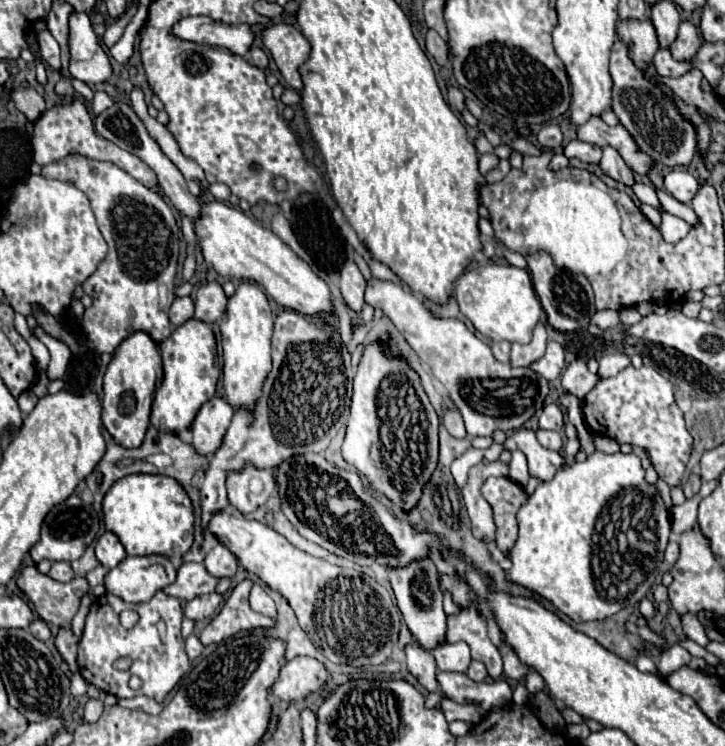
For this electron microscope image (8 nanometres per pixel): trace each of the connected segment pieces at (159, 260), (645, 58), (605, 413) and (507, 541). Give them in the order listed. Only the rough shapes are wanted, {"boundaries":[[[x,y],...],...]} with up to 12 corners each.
{"boundaries":[[[82,154],[42,166],[88,196],[108,244],[82,330],[162,342],[180,228],[154,190]],[[620,20],[618,36],[644,72],[658,40],[650,20]],[[628,366],[584,398],[594,434],[646,448],[680,484],[692,450],[674,386]],[[488,478],[482,496],[494,510],[496,546],[510,554],[516,512],[528,500],[510,478]]]}

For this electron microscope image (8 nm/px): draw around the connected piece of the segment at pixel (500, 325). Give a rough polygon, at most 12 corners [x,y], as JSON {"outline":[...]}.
{"outline":[[510,264],[466,270],[460,312],[494,342],[532,340],[542,306]]}

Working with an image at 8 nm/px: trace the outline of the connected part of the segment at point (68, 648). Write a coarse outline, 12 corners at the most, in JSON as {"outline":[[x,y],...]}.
{"outline":[[24,566],[16,586],[44,622],[56,648],[78,672],[80,638],[71,622],[90,592],[84,576],[58,582]]}

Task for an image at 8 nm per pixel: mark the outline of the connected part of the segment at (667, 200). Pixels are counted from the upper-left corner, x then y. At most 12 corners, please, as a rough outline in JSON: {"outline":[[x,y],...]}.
{"outline":[[656,190],[664,212],[696,224],[686,204],[674,200],[666,190]]}

